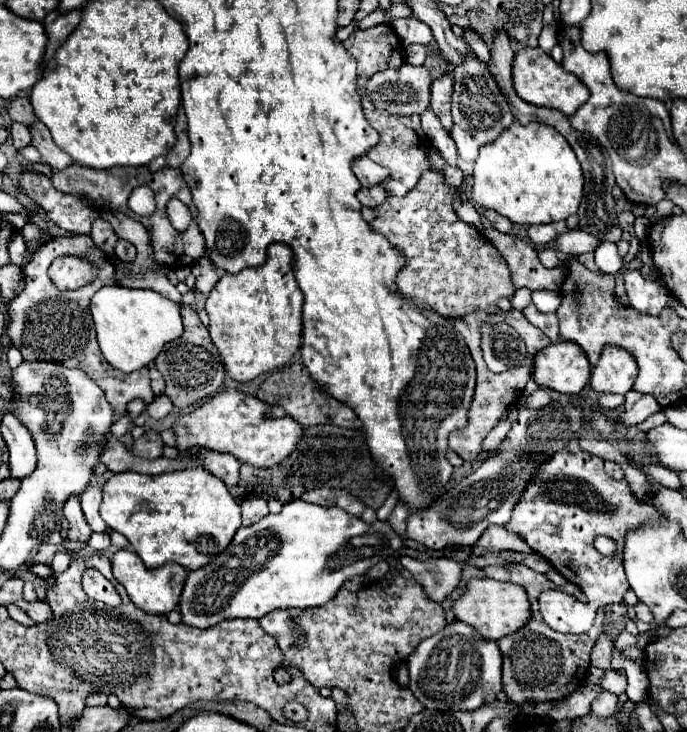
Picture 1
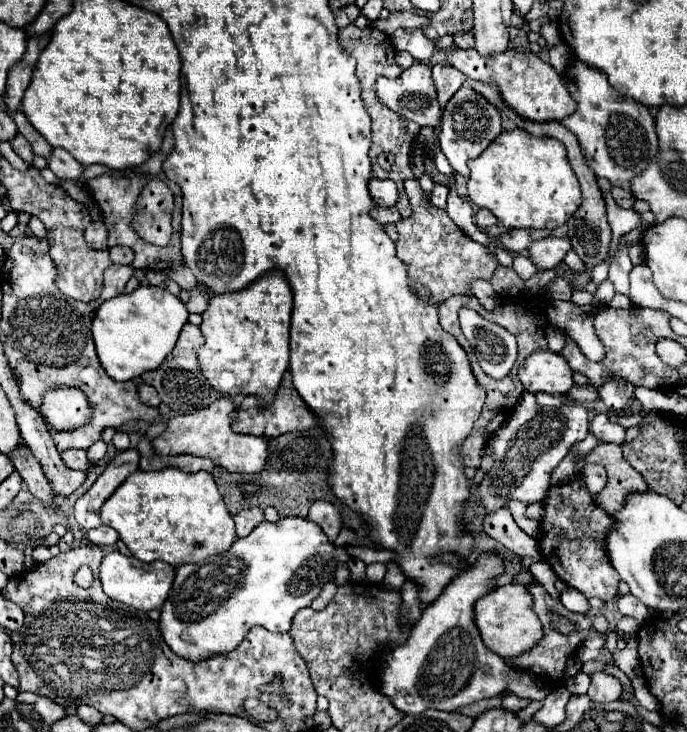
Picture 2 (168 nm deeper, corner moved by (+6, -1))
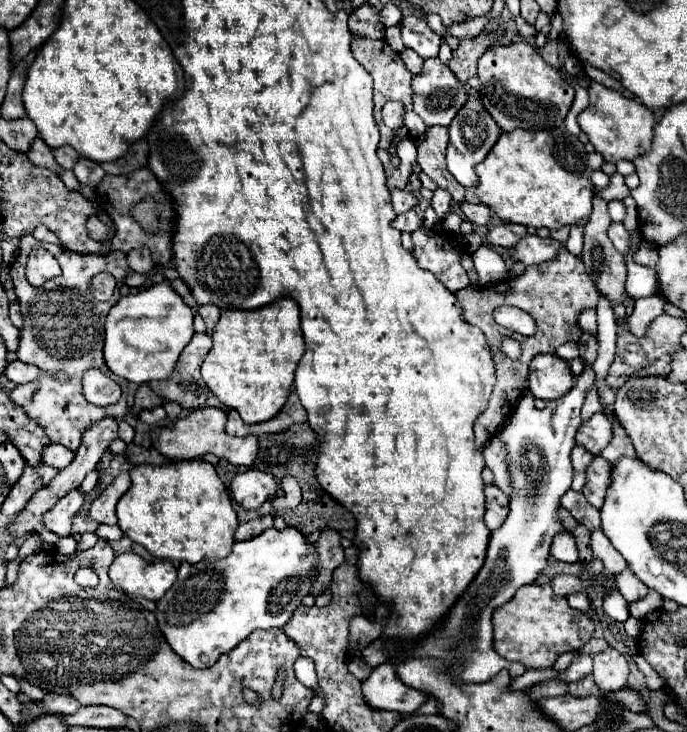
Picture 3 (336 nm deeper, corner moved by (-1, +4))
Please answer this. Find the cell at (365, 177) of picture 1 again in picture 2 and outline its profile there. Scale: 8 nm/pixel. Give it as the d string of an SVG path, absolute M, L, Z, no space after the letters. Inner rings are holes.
M372 178L372 180L368 182L368 190L370 190L372 200L374 200L378 206L394 206L396 200L398 200L398 190L396 190L396 184L394 184L392 180Z

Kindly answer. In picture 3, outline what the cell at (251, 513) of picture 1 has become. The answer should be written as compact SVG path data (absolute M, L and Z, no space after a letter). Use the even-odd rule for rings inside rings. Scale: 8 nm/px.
M271 515L253 519L253 521L247 521L247 523L239 523L237 533L235 533L235 541L253 539L253 537L261 535L265 529L271 529L271 527L273 527L273 517L271 517Z

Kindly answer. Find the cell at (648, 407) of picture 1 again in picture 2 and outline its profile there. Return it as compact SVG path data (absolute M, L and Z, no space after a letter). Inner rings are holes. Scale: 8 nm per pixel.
M600 412L594 416L590 432L596 434L600 438L600 442L614 442L614 444L622 444L624 442L624 426L618 422L612 422L608 414Z

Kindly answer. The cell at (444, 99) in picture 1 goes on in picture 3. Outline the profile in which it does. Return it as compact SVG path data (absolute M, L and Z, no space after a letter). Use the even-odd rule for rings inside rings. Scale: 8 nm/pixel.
M499 25L499 27L491 29L491 31L485 29L477 37L465 37L465 39L461 39L461 43L453 51L453 57L447 63L447 67L457 75L459 81L467 83L469 77L477 75L477 61L479 61L481 53L485 53L485 49L491 47L503 35L505 35L505 27Z

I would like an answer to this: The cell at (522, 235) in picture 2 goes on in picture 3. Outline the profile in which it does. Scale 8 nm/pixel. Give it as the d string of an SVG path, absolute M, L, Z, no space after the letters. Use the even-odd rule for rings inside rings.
M503 223L503 225L497 225L497 227L489 229L485 241L491 247L511 247L525 235L527 235L525 227L513 225L513 223Z

